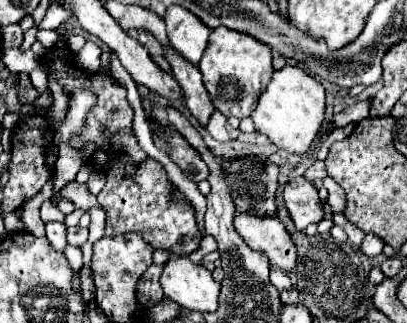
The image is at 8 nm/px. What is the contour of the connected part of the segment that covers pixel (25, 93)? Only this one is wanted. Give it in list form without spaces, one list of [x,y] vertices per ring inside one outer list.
[[[19,75],[19,99],[23,103],[29,103],[29,101],[35,101],[37,99],[37,91],[31,87],[31,81],[29,81],[29,75]]]

